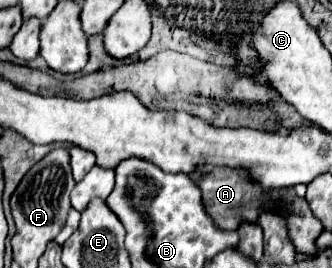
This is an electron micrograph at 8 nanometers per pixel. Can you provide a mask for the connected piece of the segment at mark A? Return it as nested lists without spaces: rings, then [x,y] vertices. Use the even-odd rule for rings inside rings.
[[[212,168],[204,170],[196,184],[200,186],[202,204],[206,212],[214,218],[214,224],[224,226],[224,230],[236,230],[242,222],[252,222],[262,212],[260,194],[264,194],[264,190],[260,186],[254,186],[244,174],[236,174],[234,170],[224,170],[224,168]]]

